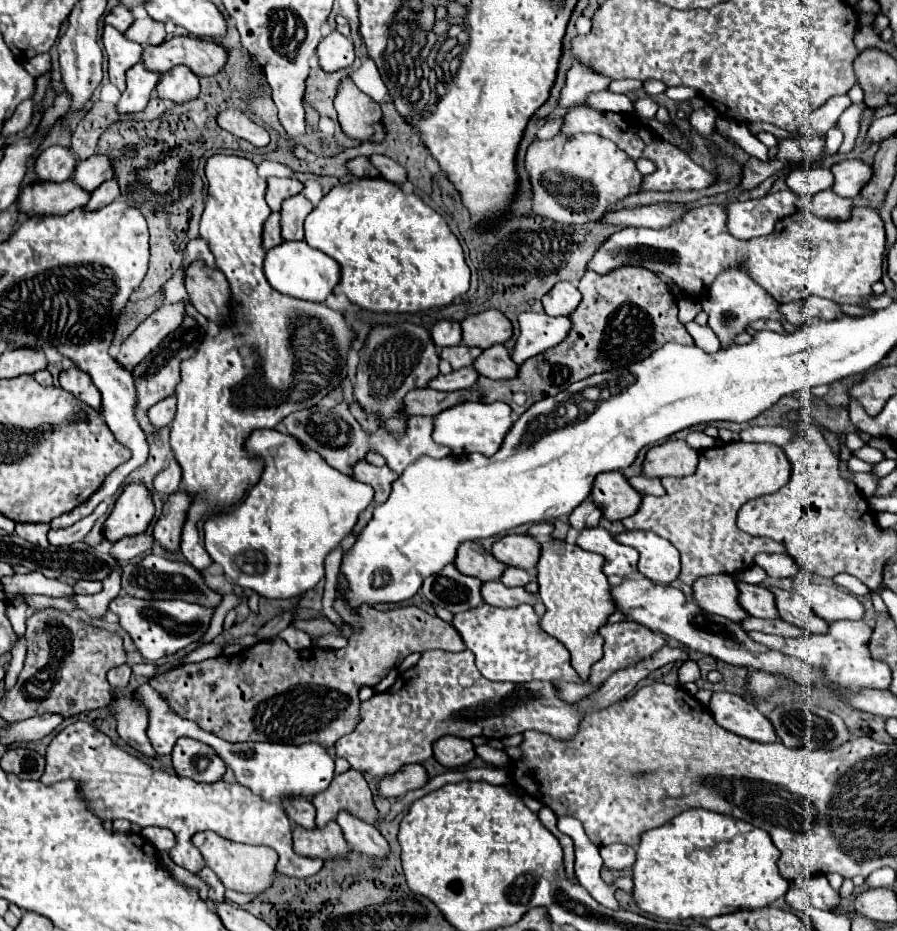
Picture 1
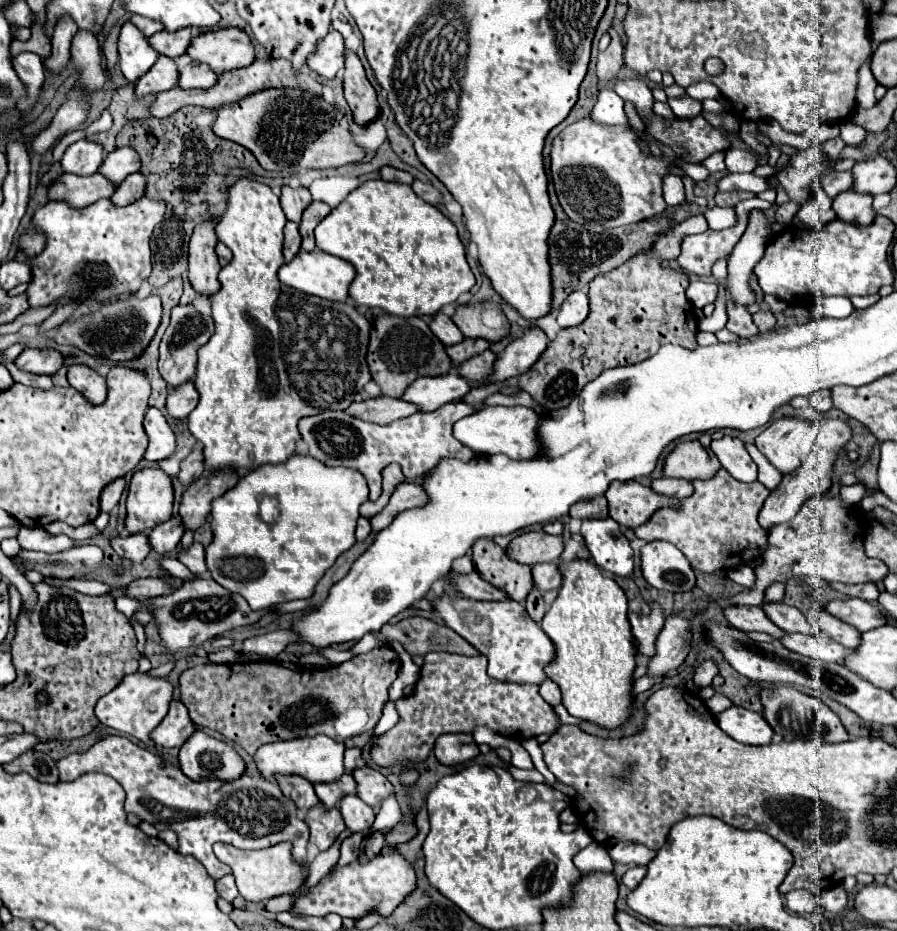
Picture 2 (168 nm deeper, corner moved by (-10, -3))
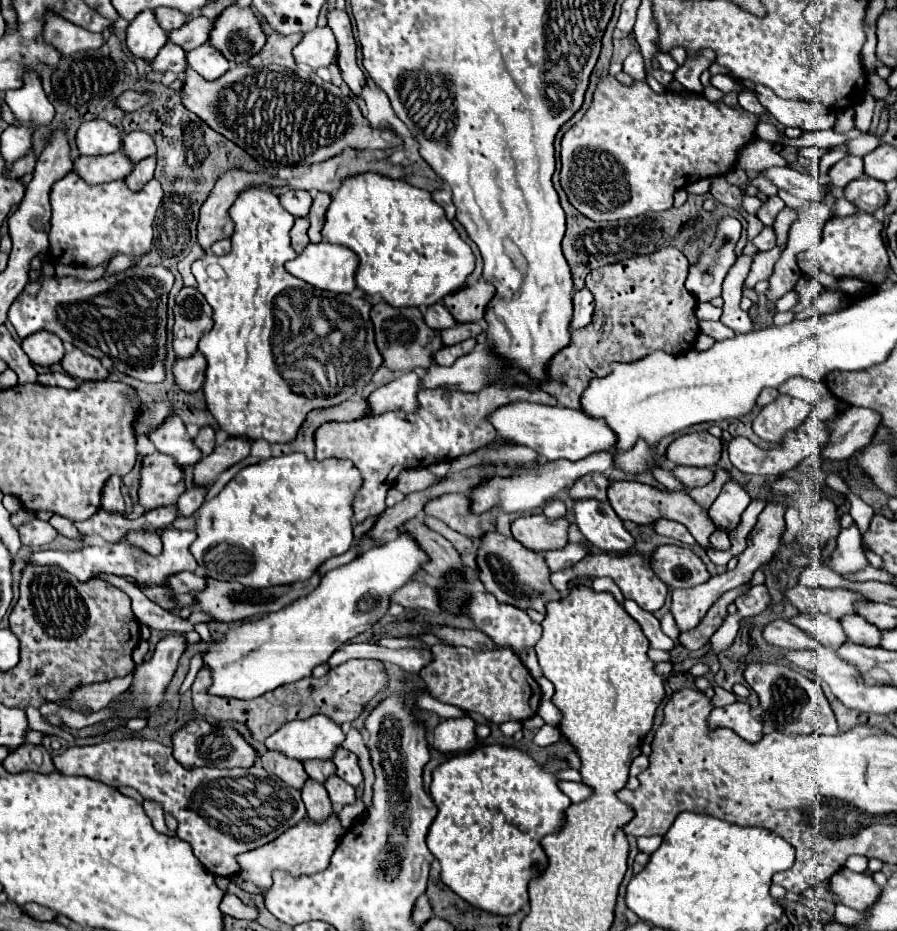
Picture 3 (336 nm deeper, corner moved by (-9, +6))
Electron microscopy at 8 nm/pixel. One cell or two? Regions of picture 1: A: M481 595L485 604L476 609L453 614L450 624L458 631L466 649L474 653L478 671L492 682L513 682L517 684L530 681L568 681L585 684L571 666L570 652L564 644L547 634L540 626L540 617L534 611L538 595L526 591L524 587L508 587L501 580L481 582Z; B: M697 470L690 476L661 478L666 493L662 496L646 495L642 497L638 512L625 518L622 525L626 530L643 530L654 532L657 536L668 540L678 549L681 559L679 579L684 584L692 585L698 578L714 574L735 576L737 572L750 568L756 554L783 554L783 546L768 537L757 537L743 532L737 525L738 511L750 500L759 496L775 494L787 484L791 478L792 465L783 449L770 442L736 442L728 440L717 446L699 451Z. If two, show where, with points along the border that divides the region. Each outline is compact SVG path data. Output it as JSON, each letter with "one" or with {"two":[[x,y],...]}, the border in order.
{"A":{"two":[[485,603],[505,607],[529,603],[533,607]]},"B":"one"}

